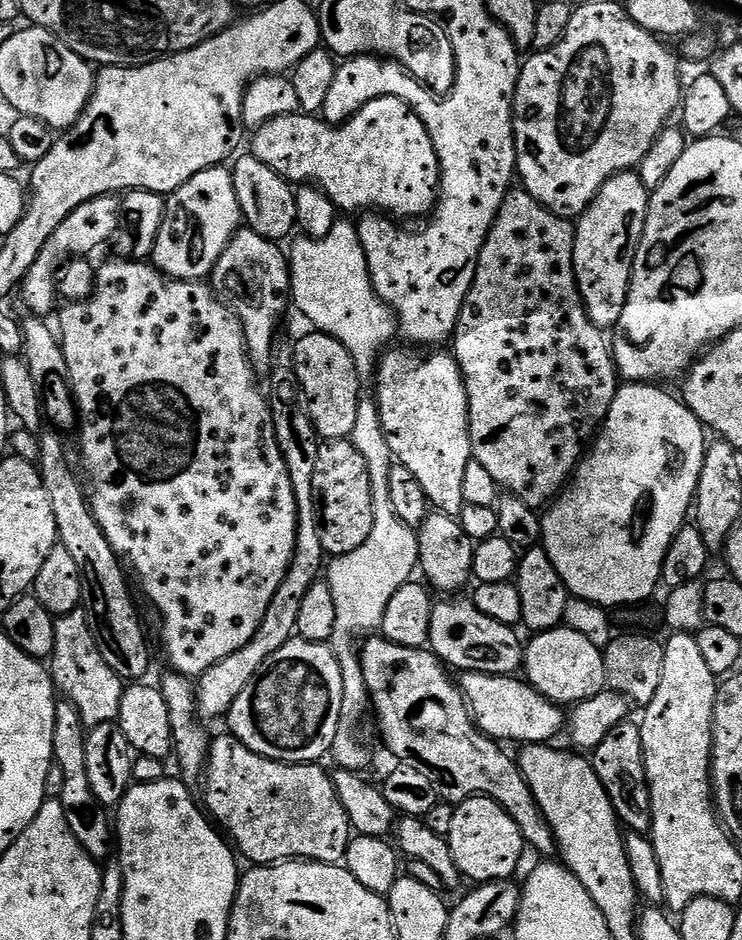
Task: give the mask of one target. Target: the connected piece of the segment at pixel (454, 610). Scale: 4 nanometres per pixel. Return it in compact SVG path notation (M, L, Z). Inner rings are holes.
M444 598L433 603L430 618L431 651L449 669L461 672L481 672L491 676L510 676L521 671L524 663L525 645L516 637L515 627L494 622L494 618L486 618L482 610L475 608L471 599Z

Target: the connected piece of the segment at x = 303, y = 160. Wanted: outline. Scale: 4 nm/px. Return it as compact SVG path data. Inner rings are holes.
M378 98L362 106L362 110L355 112L345 124L329 124L327 120L312 114L279 116L260 125L251 136L250 152L258 158L258 162L266 162L270 170L293 185L322 189L341 213L360 214L365 210L375 210L392 218L427 217L435 209L440 191L438 154L434 150L434 142L430 142L426 126L422 126L422 118L418 118L409 104L398 98Z

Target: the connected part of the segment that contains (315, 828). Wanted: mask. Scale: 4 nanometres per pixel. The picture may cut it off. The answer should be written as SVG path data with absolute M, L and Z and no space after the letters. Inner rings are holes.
M223 734L211 741L208 746L207 767L203 771L202 785L204 784L204 800L203 803L208 803L207 811L210 813L211 819L226 833L227 839L234 845L235 851L241 857L252 860L253 865L263 866L266 864L278 864L285 860L307 860L317 864L340 864L343 861L344 855L348 852L348 842L353 839L354 833L352 825L348 823L348 815L346 810L342 810L342 802L338 798L336 788L332 784L331 775L320 769L319 763L315 764L283 764L277 760L271 760L265 756L254 754L246 746L242 746L242 742L238 742L231 734Z

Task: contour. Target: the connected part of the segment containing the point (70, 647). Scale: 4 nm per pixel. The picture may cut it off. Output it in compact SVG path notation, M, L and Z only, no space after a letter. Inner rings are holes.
M83 607L75 608L65 616L56 617L50 671L57 693L75 706L85 729L115 721L118 706L122 706L126 684L118 674L114 674L114 670L110 670L110 666L106 666L106 658L102 658L98 642L94 642L94 634L90 634L90 622Z

